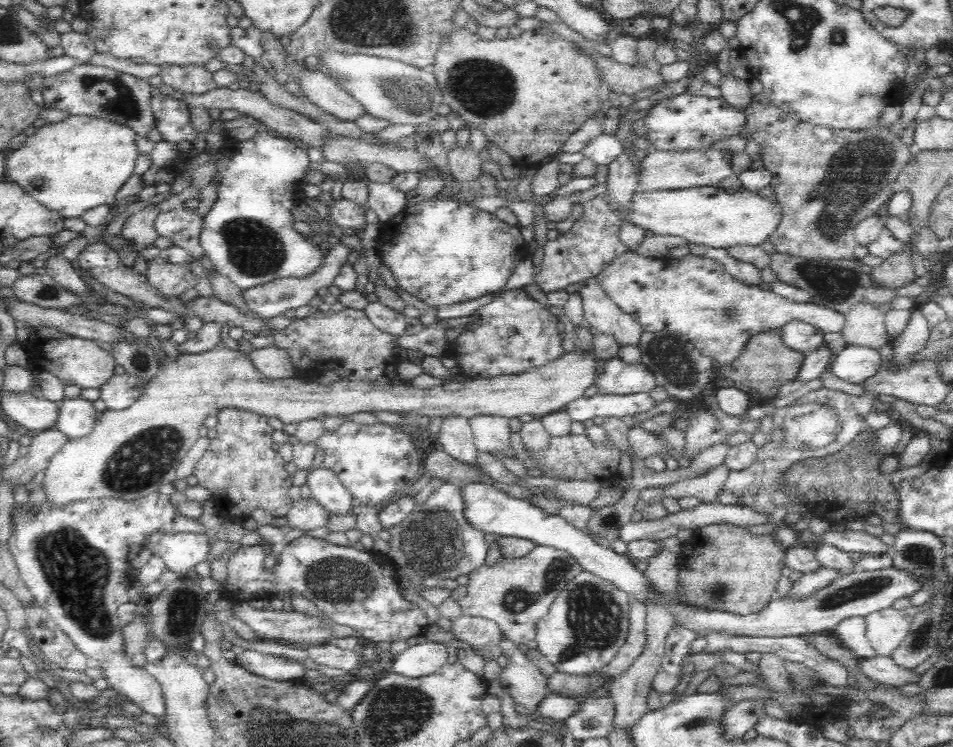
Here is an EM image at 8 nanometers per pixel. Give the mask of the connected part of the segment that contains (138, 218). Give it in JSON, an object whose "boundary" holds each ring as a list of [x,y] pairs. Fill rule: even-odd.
{"boundary":[[[149,205],[127,218],[120,237],[130,241],[137,253],[155,244],[159,237],[154,230],[154,220],[160,214],[156,205]]]}

